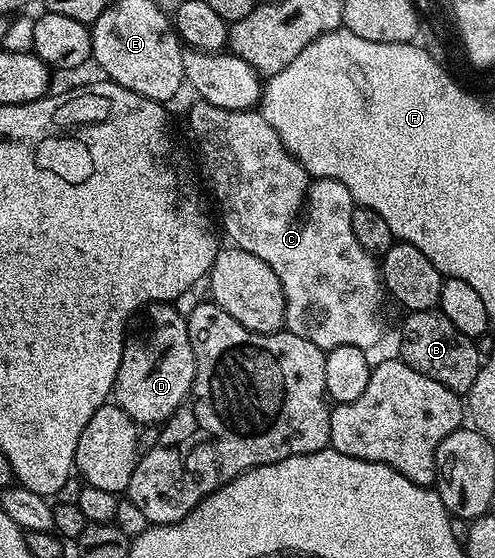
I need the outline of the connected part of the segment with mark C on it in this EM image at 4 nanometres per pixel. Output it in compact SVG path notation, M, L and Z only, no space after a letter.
M197 101L195 106L189 110L186 114L186 119L188 119L188 126L192 129L192 134L196 137L196 146L200 149L200 158L204 161L204 170L208 173L208 182L212 185L212 194L216 197L216 202L220 205L220 218L218 214L218 222L222 227L223 233L224 230L228 233L228 238L233 247L238 250L245 250L250 252L254 256L258 256L258 260L262 260L266 264L270 264L270 268L274 268L274 276L278 276L278 280L282 284L284 289L284 325L286 327L287 333L297 334L302 336L302 340L310 340L310 344L314 344L319 350L330 351L339 346L353 346L359 350L368 352L371 351L371 346L376 346L380 342L380 337L384 334L384 314L380 311L380 305L383 304L384 298L386 299L386 291L384 288L383 281L380 276L380 268L377 262L377 259L370 252L366 252L366 248L362 248L362 244L358 244L358 239L354 236L354 228L350 228L350 216L354 209L354 203L352 197L350 196L350 188L346 188L346 184L342 184L338 180L333 178L313 178L312 173L308 171L301 164L301 162L296 158L295 154L292 154L288 151L287 148L282 144L282 140L278 136L278 132L274 132L274 128L264 119L263 113L257 112L255 109L250 110L227 110L226 108L218 108L217 106L211 106L208 102Z

